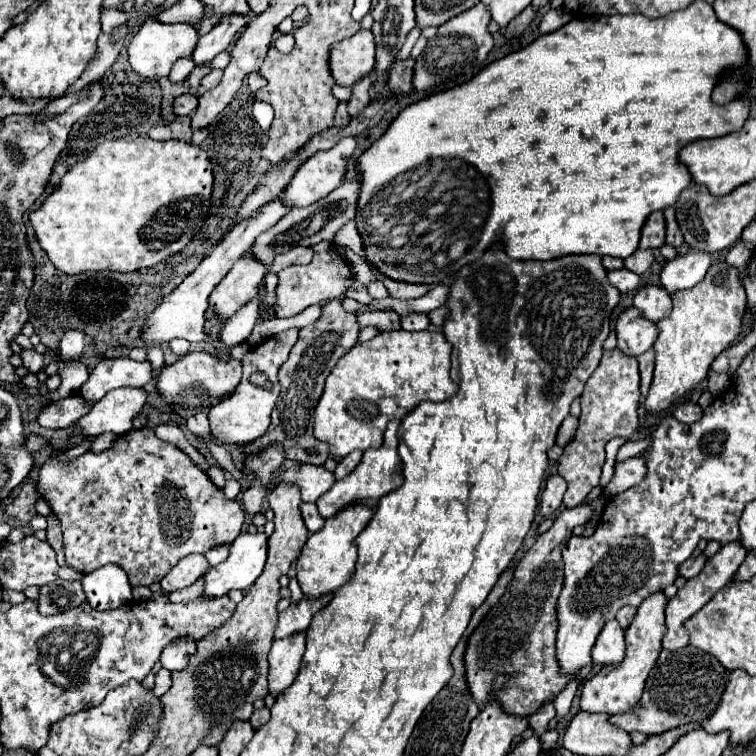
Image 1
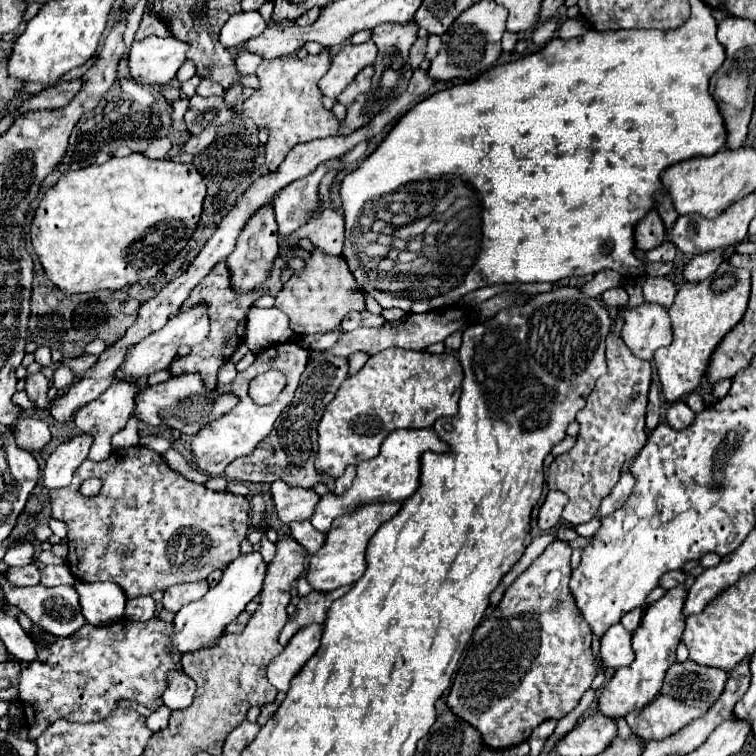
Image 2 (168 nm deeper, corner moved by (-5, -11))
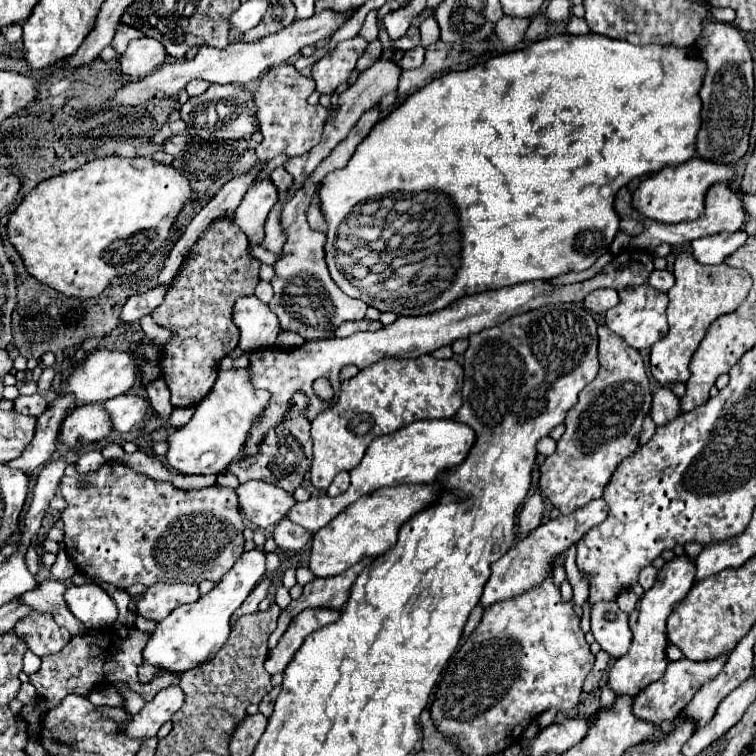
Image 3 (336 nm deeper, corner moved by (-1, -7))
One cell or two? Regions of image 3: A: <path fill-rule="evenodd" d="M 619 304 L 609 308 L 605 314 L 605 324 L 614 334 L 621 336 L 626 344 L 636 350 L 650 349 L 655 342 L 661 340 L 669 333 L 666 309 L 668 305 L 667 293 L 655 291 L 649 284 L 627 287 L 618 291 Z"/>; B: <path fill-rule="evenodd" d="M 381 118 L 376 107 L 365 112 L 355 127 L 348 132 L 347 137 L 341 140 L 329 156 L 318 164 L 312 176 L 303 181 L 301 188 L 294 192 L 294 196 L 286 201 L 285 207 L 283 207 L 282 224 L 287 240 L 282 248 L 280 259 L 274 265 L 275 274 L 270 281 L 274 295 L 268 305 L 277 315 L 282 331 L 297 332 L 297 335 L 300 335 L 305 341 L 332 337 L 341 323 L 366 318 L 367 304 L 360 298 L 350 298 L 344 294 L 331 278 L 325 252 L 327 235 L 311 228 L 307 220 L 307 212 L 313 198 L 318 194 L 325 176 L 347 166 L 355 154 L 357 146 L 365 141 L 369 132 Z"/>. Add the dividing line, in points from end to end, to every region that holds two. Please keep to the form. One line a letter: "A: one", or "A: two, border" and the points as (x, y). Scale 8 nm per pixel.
A: one
B: one

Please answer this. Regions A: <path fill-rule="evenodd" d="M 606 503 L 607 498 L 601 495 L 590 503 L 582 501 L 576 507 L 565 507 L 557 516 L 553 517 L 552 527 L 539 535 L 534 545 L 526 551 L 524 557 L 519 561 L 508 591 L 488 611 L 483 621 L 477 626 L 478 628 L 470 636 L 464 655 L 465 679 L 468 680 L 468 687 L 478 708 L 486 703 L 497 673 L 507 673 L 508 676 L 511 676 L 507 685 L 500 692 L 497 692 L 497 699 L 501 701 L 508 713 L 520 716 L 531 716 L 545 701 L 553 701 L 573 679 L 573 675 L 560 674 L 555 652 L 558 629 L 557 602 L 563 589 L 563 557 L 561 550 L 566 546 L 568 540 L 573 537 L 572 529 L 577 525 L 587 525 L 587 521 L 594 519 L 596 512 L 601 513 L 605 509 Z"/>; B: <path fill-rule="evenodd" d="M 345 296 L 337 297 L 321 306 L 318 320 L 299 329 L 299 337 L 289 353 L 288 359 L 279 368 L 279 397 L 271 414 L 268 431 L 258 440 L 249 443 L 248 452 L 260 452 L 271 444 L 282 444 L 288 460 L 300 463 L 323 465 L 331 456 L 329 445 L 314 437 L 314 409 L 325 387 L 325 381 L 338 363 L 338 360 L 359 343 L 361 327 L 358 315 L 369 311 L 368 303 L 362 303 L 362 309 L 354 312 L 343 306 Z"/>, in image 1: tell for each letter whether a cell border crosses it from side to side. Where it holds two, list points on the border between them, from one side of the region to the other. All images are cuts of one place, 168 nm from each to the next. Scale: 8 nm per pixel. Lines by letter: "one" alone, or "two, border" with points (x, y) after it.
A: one
B: one

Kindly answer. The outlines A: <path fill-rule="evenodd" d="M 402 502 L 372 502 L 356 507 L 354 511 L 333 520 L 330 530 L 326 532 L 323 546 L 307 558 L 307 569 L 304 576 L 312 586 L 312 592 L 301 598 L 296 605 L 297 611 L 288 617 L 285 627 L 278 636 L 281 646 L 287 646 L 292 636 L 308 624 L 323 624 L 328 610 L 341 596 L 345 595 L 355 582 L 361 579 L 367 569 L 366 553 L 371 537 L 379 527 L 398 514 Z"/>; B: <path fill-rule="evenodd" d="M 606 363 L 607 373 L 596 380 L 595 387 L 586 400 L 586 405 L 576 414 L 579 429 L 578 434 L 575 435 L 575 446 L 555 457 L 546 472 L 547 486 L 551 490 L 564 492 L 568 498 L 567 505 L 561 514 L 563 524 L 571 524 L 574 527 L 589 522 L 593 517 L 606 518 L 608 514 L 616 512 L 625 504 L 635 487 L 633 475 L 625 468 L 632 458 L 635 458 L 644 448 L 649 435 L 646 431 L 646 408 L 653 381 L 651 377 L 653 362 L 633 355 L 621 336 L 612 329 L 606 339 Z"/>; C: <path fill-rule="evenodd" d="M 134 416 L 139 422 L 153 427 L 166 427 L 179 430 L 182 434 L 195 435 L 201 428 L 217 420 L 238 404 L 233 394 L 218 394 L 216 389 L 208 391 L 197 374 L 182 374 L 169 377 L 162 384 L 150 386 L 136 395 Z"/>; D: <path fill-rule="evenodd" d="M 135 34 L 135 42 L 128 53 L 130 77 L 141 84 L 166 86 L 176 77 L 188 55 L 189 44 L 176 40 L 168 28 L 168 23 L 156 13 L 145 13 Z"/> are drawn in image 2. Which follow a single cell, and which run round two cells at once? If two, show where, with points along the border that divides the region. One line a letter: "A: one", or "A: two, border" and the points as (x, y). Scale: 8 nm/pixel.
A: two, border (351, 585), (339, 586), (329, 591), (313, 590)
B: two, border (625, 469), (620, 473), (610, 492), (600, 502), (595, 512), (596, 516)
C: one
D: two, border (171, 34), (166, 36), (149, 35), (135, 41)

